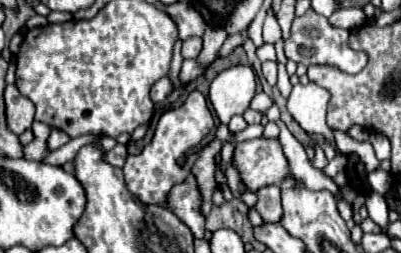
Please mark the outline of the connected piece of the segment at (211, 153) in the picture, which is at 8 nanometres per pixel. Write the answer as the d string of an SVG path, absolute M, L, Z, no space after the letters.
M219 125L215 131L215 139L205 145L197 157L197 161L191 167L191 173L195 175L195 181L199 183L199 191L203 191L203 217L207 217L207 211L211 211L211 195L217 187L215 183L215 155L221 151L223 143L229 139L227 125Z

